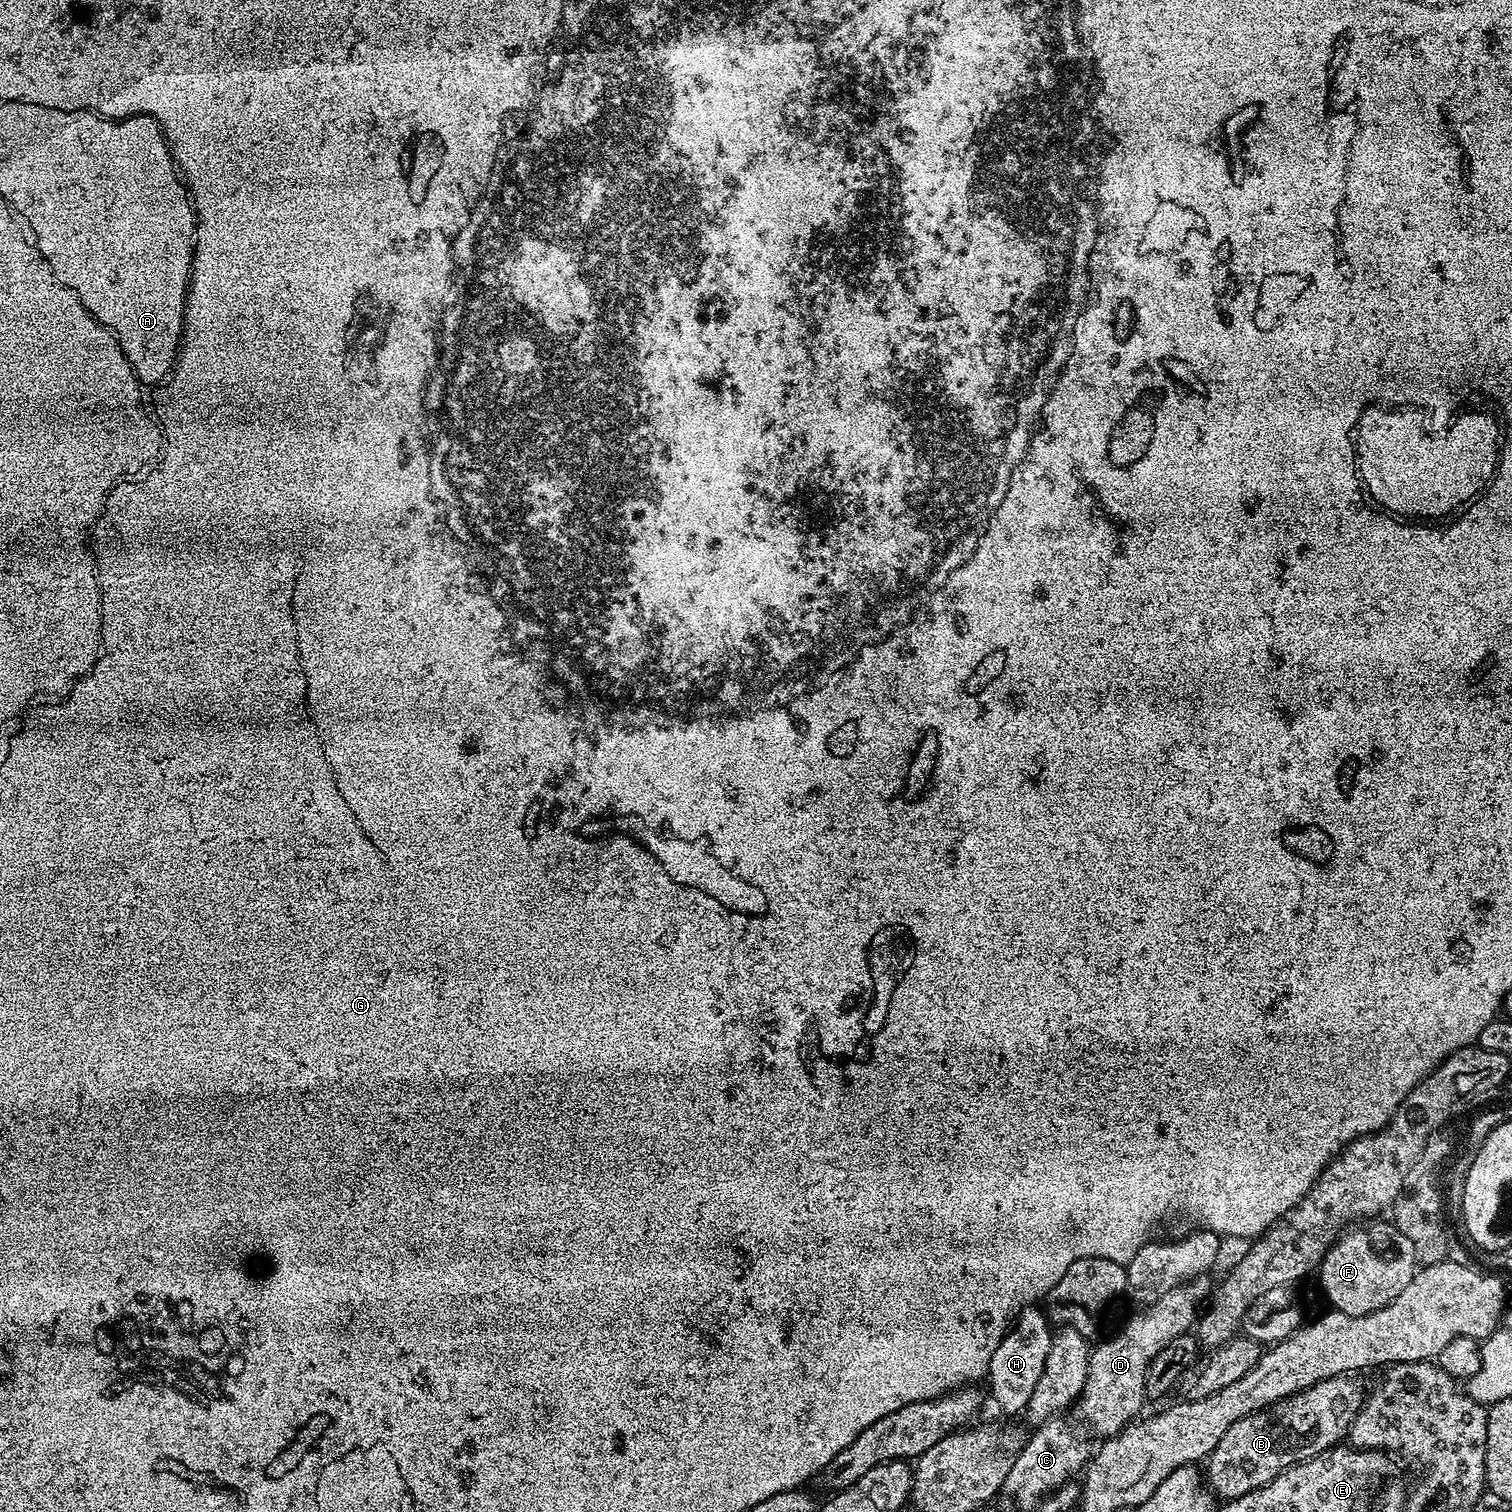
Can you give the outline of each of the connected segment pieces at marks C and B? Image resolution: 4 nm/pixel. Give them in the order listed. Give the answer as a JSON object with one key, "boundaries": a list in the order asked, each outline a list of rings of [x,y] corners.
{"boundaries":[[[[1053,1418],[1037,1427],[1032,1432],[1033,1436],[1012,1457],[1010,1474],[1006,1474],[1003,1491],[1009,1492],[1020,1508],[1035,1509],[1045,1496],[1071,1481],[1074,1476],[1072,1472],[1083,1473],[1090,1459],[1087,1442],[1062,1419]]],[[[1349,1375],[1323,1380],[1280,1400],[1270,1409],[1234,1422],[1222,1434],[1222,1442],[1206,1457],[1206,1484],[1211,1495],[1221,1496],[1219,1499],[1224,1502],[1237,1500],[1247,1492],[1266,1486],[1266,1482],[1278,1478],[1278,1474],[1295,1464],[1337,1447],[1347,1437],[1364,1401],[1364,1393],[1354,1380]]]]}

